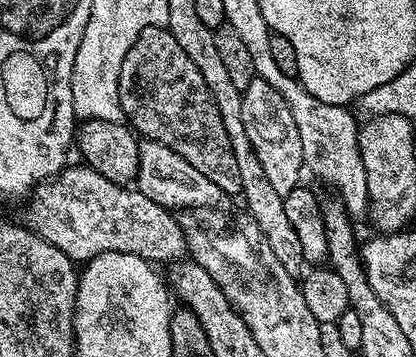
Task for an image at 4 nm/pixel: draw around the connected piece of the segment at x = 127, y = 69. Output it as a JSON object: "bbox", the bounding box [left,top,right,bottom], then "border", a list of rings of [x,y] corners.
{"bbox":[119,27,242,196],"border":[[[150,27],[145,29],[133,41],[133,49],[125,53],[125,61],[121,61],[121,77],[119,78],[119,96],[121,97],[121,109],[126,122],[143,139],[152,139],[161,145],[169,145],[193,169],[205,173],[217,189],[223,191],[224,196],[238,196],[242,192],[241,169],[237,169],[237,157],[233,157],[233,145],[229,133],[225,133],[225,121],[221,121],[221,113],[213,101],[213,93],[209,93],[209,85],[205,85],[205,77],[197,73],[197,65],[185,57],[185,49],[177,45],[177,37],[168,31],[166,27]]]}

